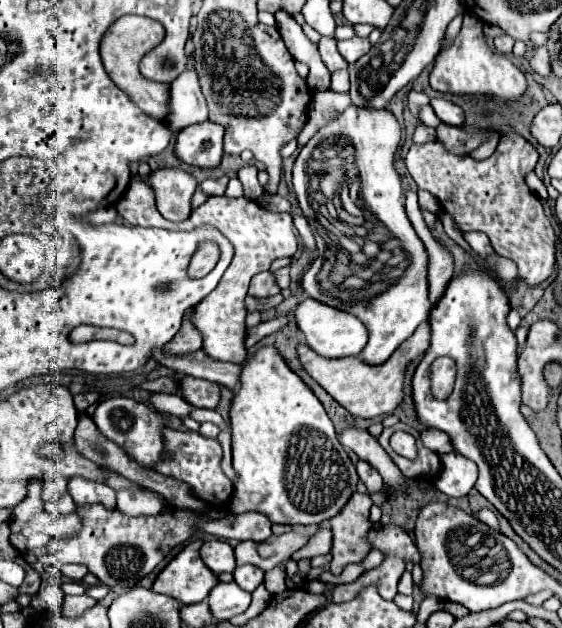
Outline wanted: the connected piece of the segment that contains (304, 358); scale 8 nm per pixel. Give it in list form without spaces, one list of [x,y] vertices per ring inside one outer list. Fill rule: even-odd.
[[[423,322],[417,326],[413,336],[409,336],[409,340],[405,340],[405,344],[401,344],[401,348],[397,348],[397,352],[393,352],[393,356],[381,366],[371,366],[363,362],[359,356],[323,358],[317,352],[313,352],[307,344],[299,344],[297,352],[307,374],[319,386],[323,386],[347,412],[361,418],[375,418],[391,414],[403,402],[403,382],[407,366],[415,358],[421,358],[427,348],[429,348],[429,328],[427,322]]]

